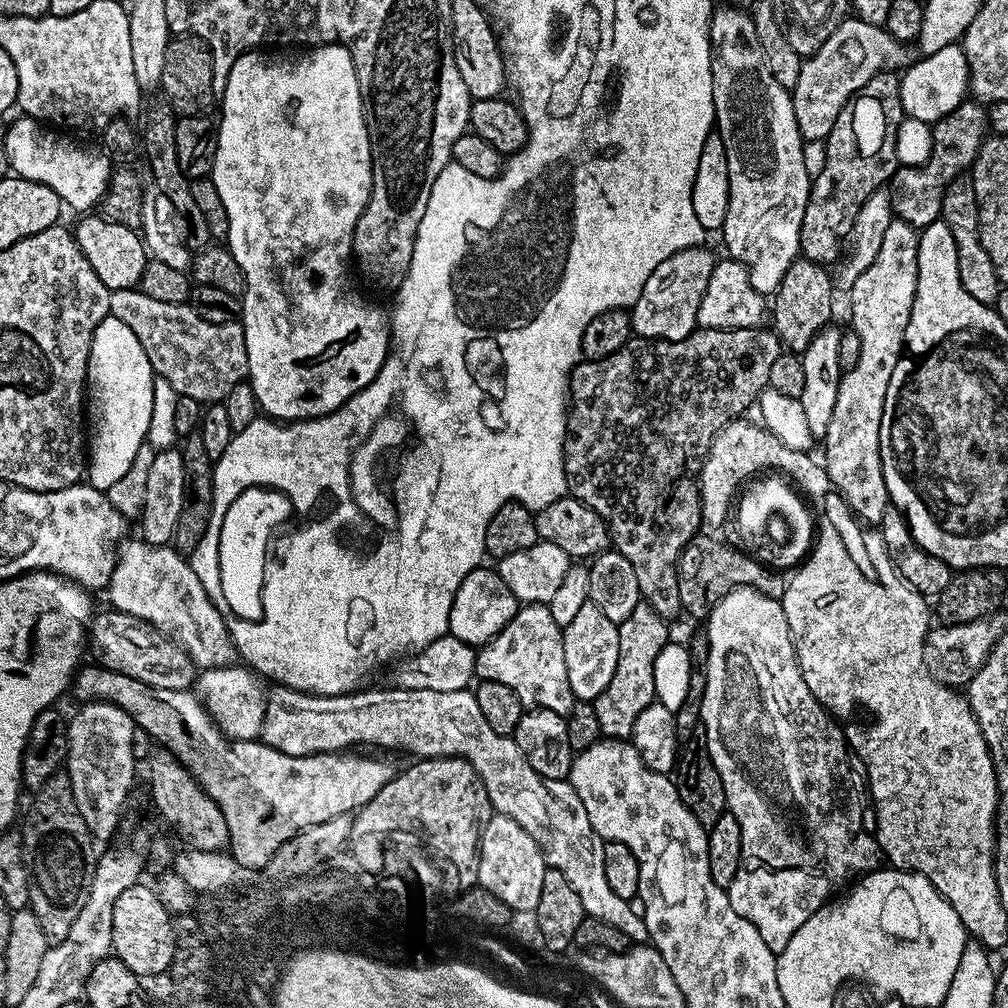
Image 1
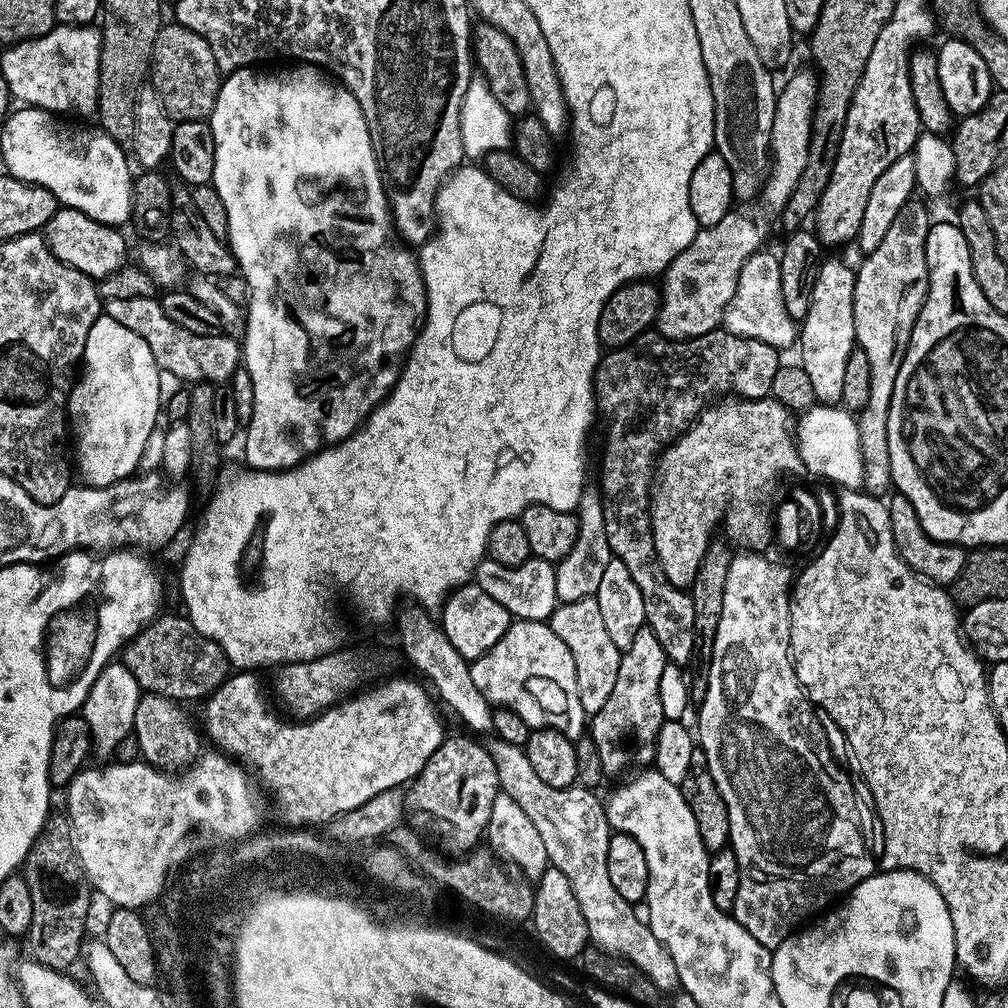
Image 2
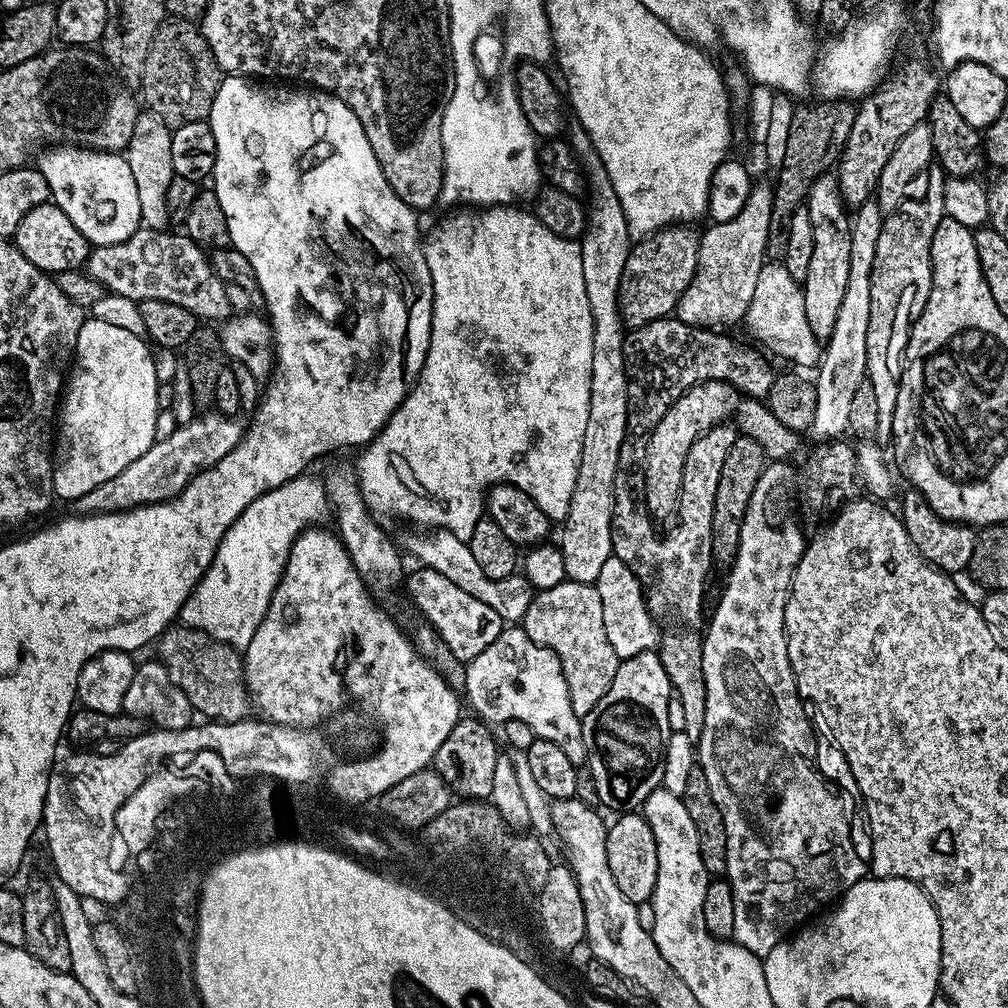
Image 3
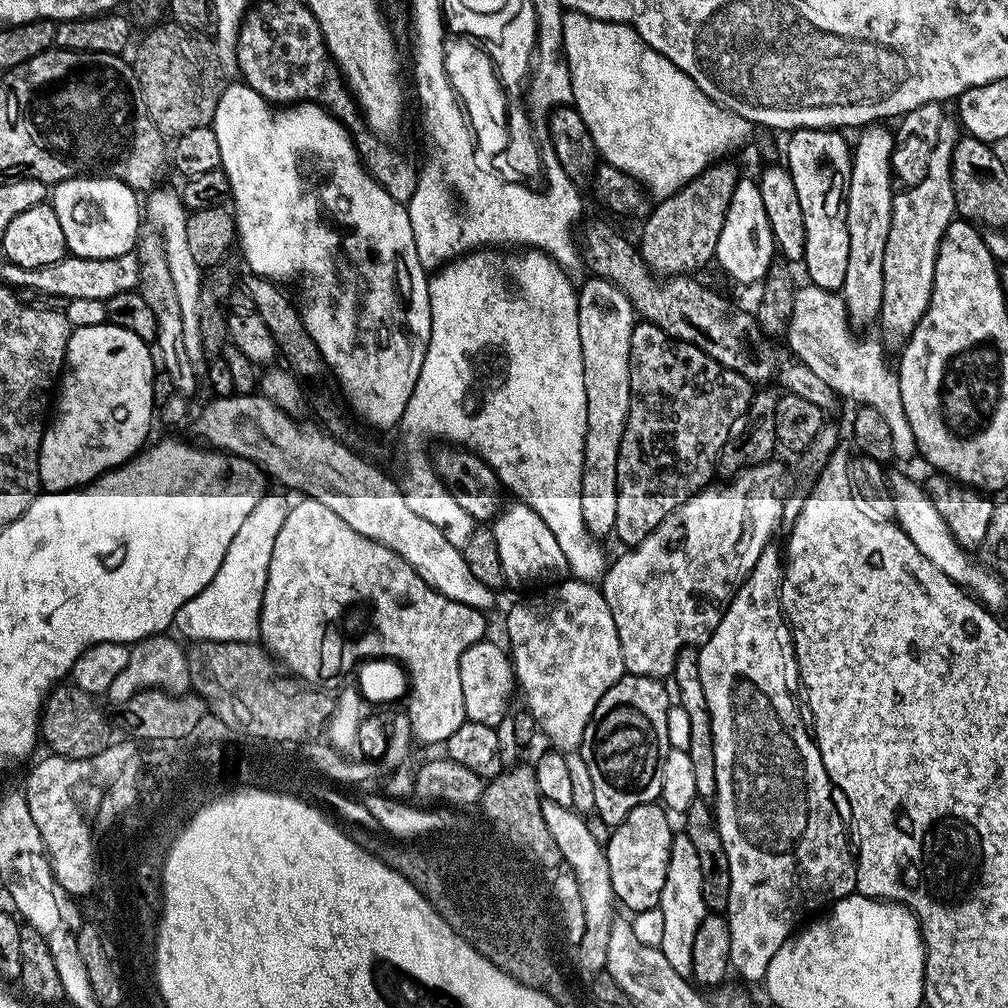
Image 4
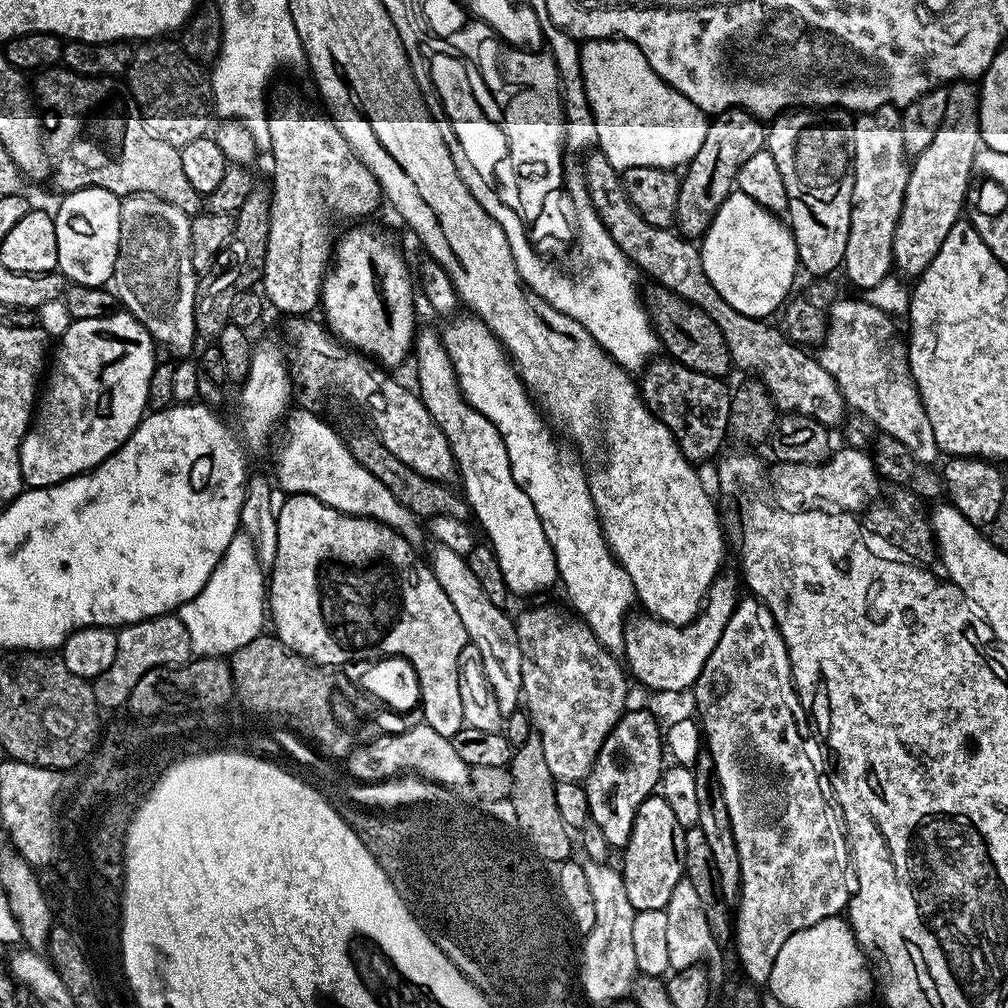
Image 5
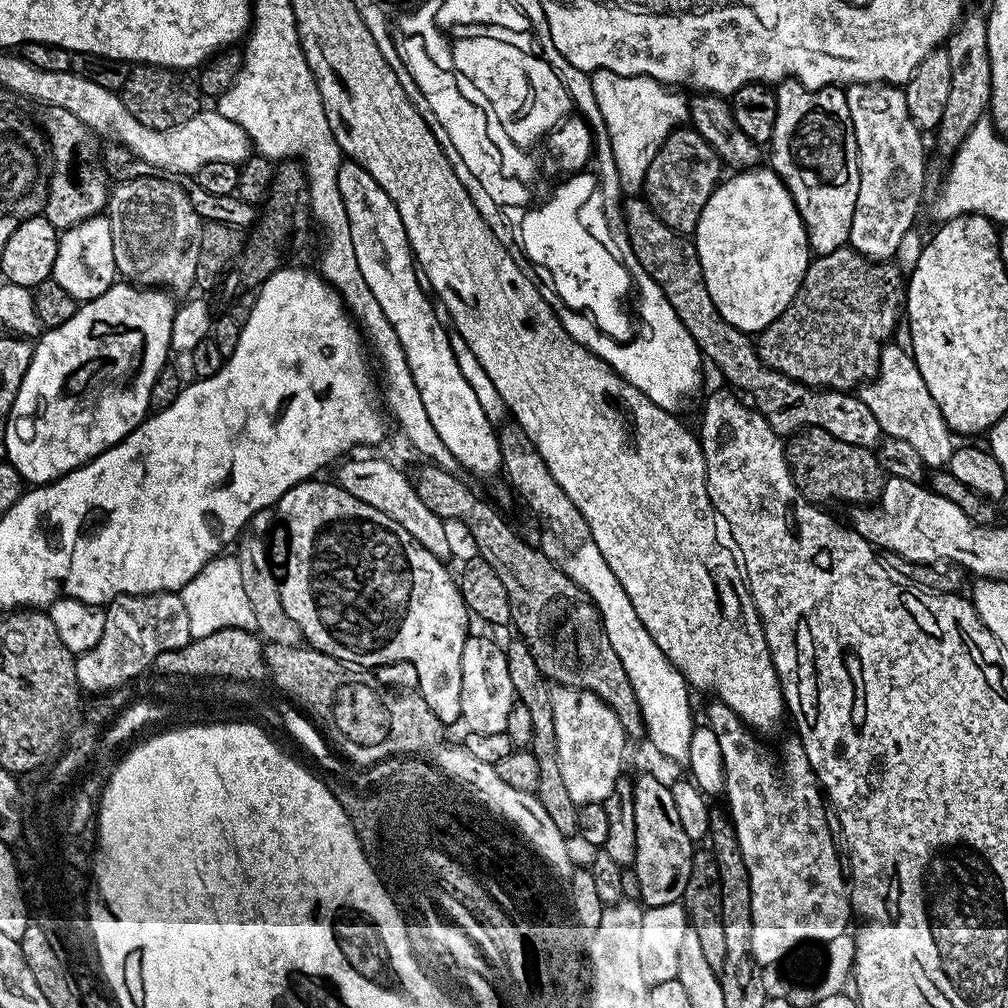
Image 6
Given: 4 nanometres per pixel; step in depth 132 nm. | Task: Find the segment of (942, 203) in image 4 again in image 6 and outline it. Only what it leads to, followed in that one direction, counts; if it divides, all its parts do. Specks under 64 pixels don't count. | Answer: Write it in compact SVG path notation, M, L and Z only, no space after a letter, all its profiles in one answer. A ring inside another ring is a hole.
M969 11L961 16L956 31L946 41L946 51L950 58L950 95L942 122L935 129L936 144L947 154L955 153L970 130L978 121L985 119L992 103L992 75L990 74L990 50L986 42L988 21L983 15Z

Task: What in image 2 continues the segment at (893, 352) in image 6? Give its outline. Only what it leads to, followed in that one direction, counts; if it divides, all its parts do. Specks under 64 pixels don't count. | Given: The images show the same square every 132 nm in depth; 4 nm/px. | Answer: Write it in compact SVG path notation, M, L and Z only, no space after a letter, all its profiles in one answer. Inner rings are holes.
M761 250L745 262L736 279L734 298L724 307L722 328L725 332L741 338L761 340L771 348L783 350L797 343L798 324L790 314L786 314L786 304L782 302L782 274L780 257L774 251Z

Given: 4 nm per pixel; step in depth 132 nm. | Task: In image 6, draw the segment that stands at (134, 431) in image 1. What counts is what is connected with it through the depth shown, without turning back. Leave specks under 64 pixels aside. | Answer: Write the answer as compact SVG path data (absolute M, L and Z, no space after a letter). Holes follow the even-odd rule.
M117 282L98 298L83 301L77 307L75 314L66 322L62 322L62 326L41 331L32 349L30 366L26 366L22 386L18 386L14 406L8 415L6 434L2 437L6 442L6 450L3 455L8 463L14 466L14 470L18 470L21 480L32 486L43 486L52 483L53 480L60 480L66 473L72 472L75 468L81 468L83 464L89 464L95 456L114 447L115 444L119 444L146 419L150 412L148 407L150 386L154 386L154 378L158 378L158 374L170 360L171 322L175 318L177 307L177 301L159 287L139 287L127 282Z

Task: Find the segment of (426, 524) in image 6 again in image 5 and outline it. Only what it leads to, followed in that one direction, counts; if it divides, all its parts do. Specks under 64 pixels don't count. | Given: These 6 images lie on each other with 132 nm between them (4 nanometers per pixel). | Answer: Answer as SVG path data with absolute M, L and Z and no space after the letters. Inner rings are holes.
M437 542L432 546L430 567L434 578L438 578L438 586L446 590L446 598L454 602L454 610L458 610L458 618L462 618L469 645L476 648L482 658L482 670L486 670L486 682L498 702L501 717L507 718L522 704L522 650L518 646L516 621L504 613L505 609L501 605L490 602L486 590L482 590L478 578L474 578L474 570L470 570L465 557L450 550L450 546Z

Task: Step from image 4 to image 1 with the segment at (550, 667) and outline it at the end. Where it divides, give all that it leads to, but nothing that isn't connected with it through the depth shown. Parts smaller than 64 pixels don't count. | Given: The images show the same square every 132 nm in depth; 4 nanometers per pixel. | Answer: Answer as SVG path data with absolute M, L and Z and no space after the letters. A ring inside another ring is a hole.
M591 602L578 610L574 622L570 622L562 630L564 634L564 653L566 654L566 674L570 682L573 697L580 702L594 702L610 686L610 678L614 678L614 670L618 666L619 627L598 610Z

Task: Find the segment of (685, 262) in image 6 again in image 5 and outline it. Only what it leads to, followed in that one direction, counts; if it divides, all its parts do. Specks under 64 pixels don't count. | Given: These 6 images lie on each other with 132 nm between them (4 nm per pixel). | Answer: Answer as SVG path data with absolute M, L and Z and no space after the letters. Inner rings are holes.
M591 151L583 165L590 202L594 202L594 210L598 218L602 218L602 226L606 226L610 238L618 242L618 250L622 250L643 275L645 272L650 279L656 280L652 282L707 314L724 335L732 364L740 367L744 374L759 377L781 413L814 418L814 422L822 422L829 430L835 429L835 424L836 427L843 425L846 415L844 396L819 359L801 345L792 343L779 327L771 328L767 319L738 314L738 310L714 290L710 278L706 278L699 247L691 239L681 236L679 231L650 226L650 222L634 210L634 202L630 202L628 191L624 189L621 173L609 164L604 154Z

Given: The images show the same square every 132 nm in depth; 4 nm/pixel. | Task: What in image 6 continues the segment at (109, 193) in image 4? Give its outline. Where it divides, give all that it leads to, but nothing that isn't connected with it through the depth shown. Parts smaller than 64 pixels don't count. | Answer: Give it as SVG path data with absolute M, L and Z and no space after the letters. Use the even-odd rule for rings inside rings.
M101 214L73 228L63 229L59 237L58 258L54 258L51 279L56 280L58 286L66 290L66 294L70 294L78 302L93 300L117 283L118 273L107 215Z

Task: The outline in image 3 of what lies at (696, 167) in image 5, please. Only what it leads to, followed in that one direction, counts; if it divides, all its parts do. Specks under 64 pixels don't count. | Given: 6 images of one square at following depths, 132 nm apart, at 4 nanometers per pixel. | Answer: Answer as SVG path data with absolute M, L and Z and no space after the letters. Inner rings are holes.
M673 224L636 242L640 244L631 245L618 290L620 319L625 329L641 328L675 313L676 303L682 298L686 286L690 286L698 266L700 236L692 228L695 227Z

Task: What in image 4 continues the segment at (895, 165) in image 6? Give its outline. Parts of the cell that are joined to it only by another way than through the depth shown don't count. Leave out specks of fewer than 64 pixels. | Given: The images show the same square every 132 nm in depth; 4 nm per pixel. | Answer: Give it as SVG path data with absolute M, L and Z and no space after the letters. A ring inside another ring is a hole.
M883 123L867 125L854 140L852 173L846 202L846 226L850 230L850 258L846 261L846 282L842 289L848 319L853 325L868 324L877 319L882 306L882 258L886 258L886 234L890 234L894 177L892 147L896 141L893 129Z

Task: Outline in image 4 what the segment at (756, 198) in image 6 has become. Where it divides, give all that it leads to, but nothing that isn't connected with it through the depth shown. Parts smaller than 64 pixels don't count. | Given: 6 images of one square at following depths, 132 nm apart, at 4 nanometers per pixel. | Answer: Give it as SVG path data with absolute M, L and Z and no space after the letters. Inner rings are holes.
M742 178L734 186L734 194L726 210L726 222L718 238L715 263L717 265L720 263L728 271L730 279L737 280L740 284L756 286L763 280L764 272L777 252L778 249L770 230L770 222L766 218L766 206L762 206L759 183L755 179Z

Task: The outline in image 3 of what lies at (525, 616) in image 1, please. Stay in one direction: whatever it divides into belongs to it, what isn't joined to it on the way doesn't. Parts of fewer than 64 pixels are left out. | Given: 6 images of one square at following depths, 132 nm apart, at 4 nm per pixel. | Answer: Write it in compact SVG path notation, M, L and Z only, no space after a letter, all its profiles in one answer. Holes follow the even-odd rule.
M505 627L498 638L494 638L494 642L482 650L482 654L467 661L462 692L466 700L468 695L476 711L473 713L479 719L496 726L502 726L508 720L526 722L526 726L530 726L539 739L554 742L554 746L562 746L570 762L583 765L587 761L581 717L574 714L560 659L548 648L535 644L524 633L523 627Z

